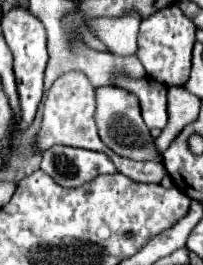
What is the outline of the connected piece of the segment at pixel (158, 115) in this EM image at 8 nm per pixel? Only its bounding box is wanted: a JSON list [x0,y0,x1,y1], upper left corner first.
[114,73,166,129]

